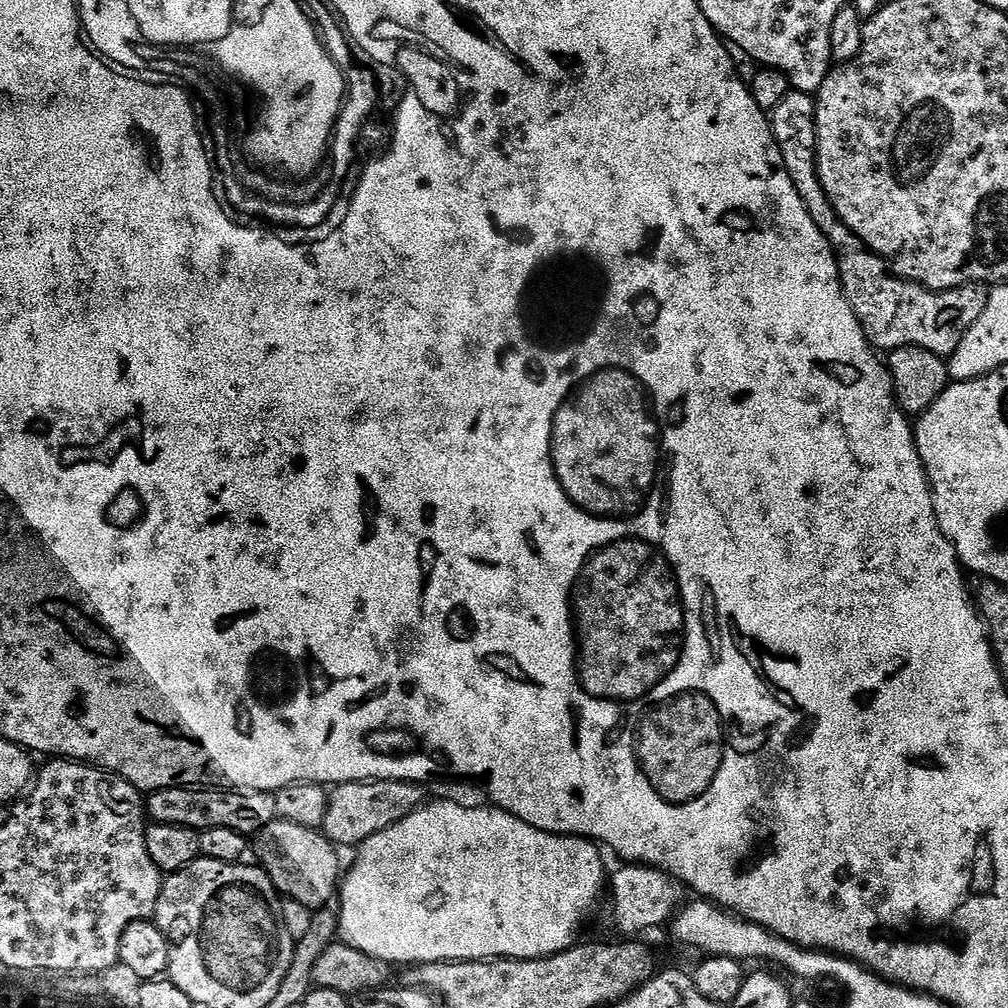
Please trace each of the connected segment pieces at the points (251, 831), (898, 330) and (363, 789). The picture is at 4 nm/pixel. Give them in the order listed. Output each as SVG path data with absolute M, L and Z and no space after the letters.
M177 786L149 792L146 796L146 816L154 824L186 826L195 828L199 833L208 828L226 828L238 830L238 834L249 838L278 819L273 793L229 790L224 786Z
M789 90L786 98L778 102L778 106L770 114L772 133L778 142L778 150L782 150L782 162L790 174L790 182L798 190L810 218L822 230L822 234L830 242L833 252L836 254L836 264L840 268L840 285L844 287L846 298L854 310L854 314L860 320L864 333L871 346L880 352L889 352L900 348L922 348L930 350L935 356L945 358L952 356L954 350L958 350L958 342L966 338L970 326L982 318L982 310L986 310L989 285L964 284L961 288L951 288L945 292L935 292L929 288L923 288L920 284L910 283L891 273L886 261L871 252L851 230L842 222L826 194L826 190L820 181L820 175L816 169L816 101L807 92Z
M363 780L338 784L331 789L323 833L337 846L355 849L374 834L386 830L394 822L402 822L414 809L425 803L419 783L411 780Z

